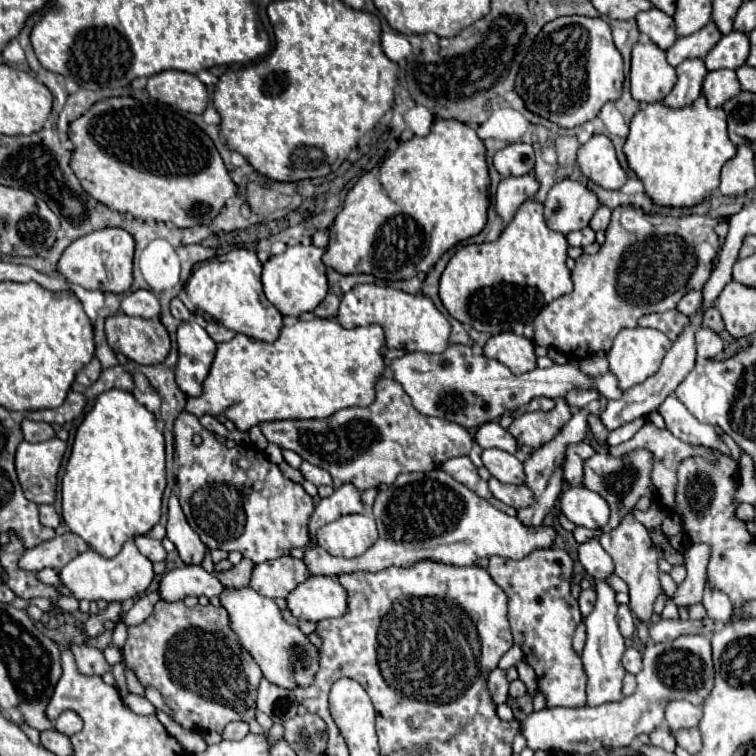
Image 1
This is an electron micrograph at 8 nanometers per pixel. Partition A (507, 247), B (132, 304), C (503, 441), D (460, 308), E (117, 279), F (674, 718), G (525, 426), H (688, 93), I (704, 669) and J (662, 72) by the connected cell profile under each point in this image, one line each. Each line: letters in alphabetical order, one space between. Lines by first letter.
A D
B
C
E
F
G
H
I
J

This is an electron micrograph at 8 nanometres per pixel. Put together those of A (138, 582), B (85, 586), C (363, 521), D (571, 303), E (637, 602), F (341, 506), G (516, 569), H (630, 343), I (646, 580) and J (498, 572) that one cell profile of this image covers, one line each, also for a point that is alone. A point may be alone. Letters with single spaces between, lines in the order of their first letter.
A B
C
D
E I
F
G J
H

